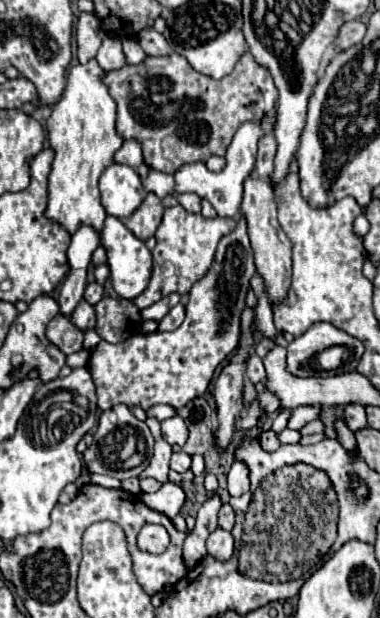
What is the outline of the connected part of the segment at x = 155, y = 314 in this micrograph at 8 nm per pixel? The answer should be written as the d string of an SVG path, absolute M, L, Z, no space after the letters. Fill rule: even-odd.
M170 294L170 296L166 296L166 298L162 298L160 302L156 302L154 306L150 306L150 308L146 308L146 310L142 310L140 314L142 314L142 318L144 320L162 320L166 314L168 314L168 310L172 308L172 306L176 306L180 302L180 294Z

